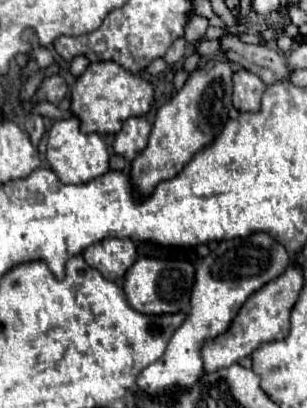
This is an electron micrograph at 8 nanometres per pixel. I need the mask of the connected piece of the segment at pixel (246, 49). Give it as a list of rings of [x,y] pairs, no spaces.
[[[224,33],[220,39],[220,49],[228,61],[258,75],[266,85],[272,85],[290,75],[286,59],[282,53],[268,49],[266,45],[248,45],[240,41],[236,33]]]

